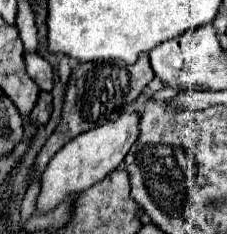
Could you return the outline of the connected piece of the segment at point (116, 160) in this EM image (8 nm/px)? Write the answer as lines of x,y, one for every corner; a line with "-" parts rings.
132,112
132,114
122,114
118,120
110,120
104,122
102,126
96,126
80,136
76,136
74,140
70,140
46,166
44,174
42,174
42,192
38,196
38,206
42,206
42,210
50,210
50,206
54,206
54,202
62,202
62,198
66,198
66,194
78,194
84,192
86,188
90,188
94,182
100,182
102,176
108,176
112,170
116,170
130,146
138,140
140,136
140,114

